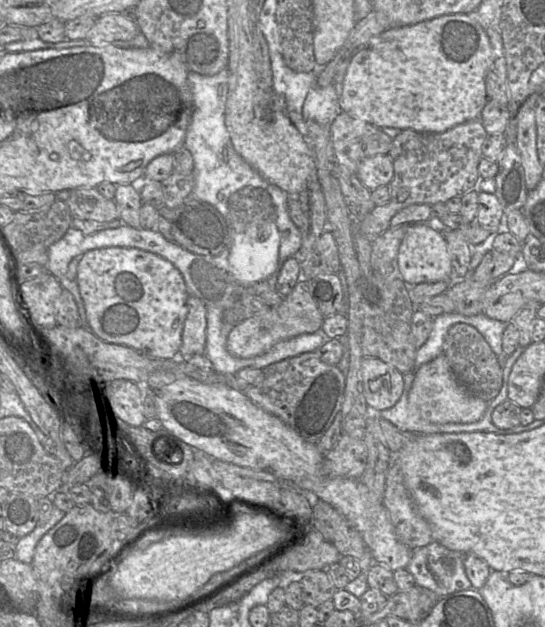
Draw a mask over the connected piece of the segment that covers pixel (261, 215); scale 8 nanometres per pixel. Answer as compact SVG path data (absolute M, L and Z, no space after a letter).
M227 67L214 76L189 72L188 83L193 96L194 111L187 128L184 145L194 162L194 188L187 199L200 200L214 206L225 218L229 228L226 248L216 256L192 253L168 241L159 231L123 225L92 234L70 227L64 236L47 248L46 271L68 290L76 301L81 327L87 327L86 311L76 280L67 276L68 265L76 256L93 249L106 247L134 247L159 255L171 262L182 274L189 295L201 299L207 311L206 345L204 354L210 359L220 376L235 376L246 367L264 369L269 365L317 351L328 340L320 329L302 334L274 345L267 352L248 359L231 355L226 347L227 338L236 324L225 321L225 313L242 301L250 286L264 281L275 290L278 274L287 259L302 246L303 234L289 216L289 195L268 182L234 149L225 125L225 108L228 95L229 72Z

